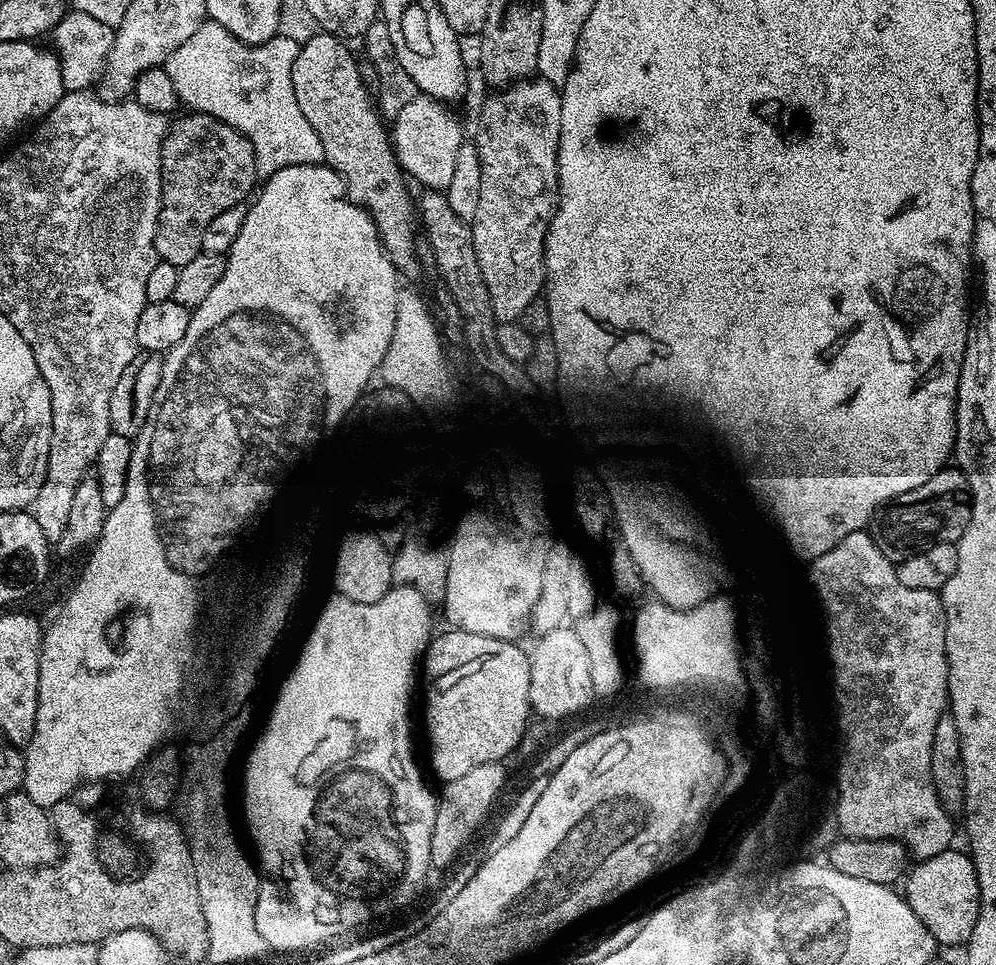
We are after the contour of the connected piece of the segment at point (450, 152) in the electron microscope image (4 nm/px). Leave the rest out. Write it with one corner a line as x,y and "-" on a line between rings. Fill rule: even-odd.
417,94
413,100
406,102
406,106
390,124
390,139
392,147
396,150
396,161
400,163
401,168
413,181
416,179
418,183
424,184
420,186
428,190
446,190
450,186
456,165
458,146
466,143
464,128
460,125
459,118
448,108
451,107
443,100

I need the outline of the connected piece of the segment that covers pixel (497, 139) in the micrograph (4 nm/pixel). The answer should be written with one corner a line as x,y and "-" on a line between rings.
521,78
511,86
505,86
491,93
484,100
480,108
480,124
484,129
474,137
478,150
478,158
482,162
482,195
478,197
478,214
470,222
472,237
474,238
474,254
478,254
478,266
482,266
482,278
486,278
486,290
490,290
490,298
494,306
497,321
516,322
523,317
526,306
534,302
534,298
541,295
544,286
544,239
548,233
548,223
556,213
556,198
558,189
556,175
558,174
558,138
562,126
562,106
560,105
560,88
543,78

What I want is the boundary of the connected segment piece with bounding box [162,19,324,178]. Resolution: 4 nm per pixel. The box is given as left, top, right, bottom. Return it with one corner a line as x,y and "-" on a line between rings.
205,19
203,24
178,46
178,50
169,52
162,67
170,74
170,82
174,82
174,90
178,90
178,98
185,109
194,112
205,112
207,116
218,118
238,130
254,146
257,177
273,176
279,168
286,166
302,166
303,164
319,164
324,160
322,138
314,134
314,126
306,122
306,114
298,106
298,98
294,98
294,58
298,58
301,41
292,36
277,34
261,44
244,44
230,30
226,30
217,20

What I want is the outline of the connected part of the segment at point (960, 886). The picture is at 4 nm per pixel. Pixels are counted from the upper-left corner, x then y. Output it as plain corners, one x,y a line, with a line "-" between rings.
949,850
929,860
919,861
907,873
906,883
902,888
910,910
918,914
922,926
930,930
930,934
940,946
967,945
969,938
974,934
974,926
980,913
980,887
976,867
967,851
956,851

